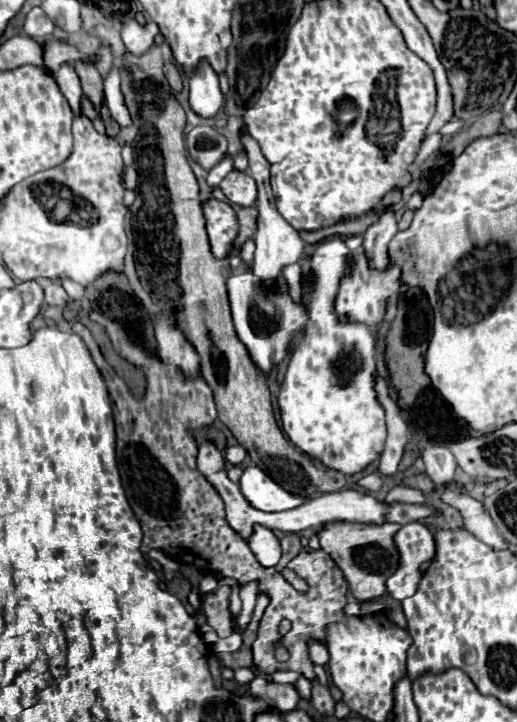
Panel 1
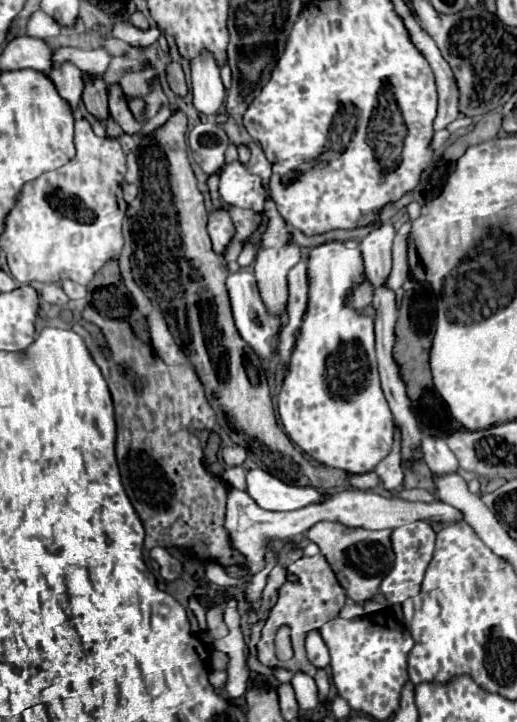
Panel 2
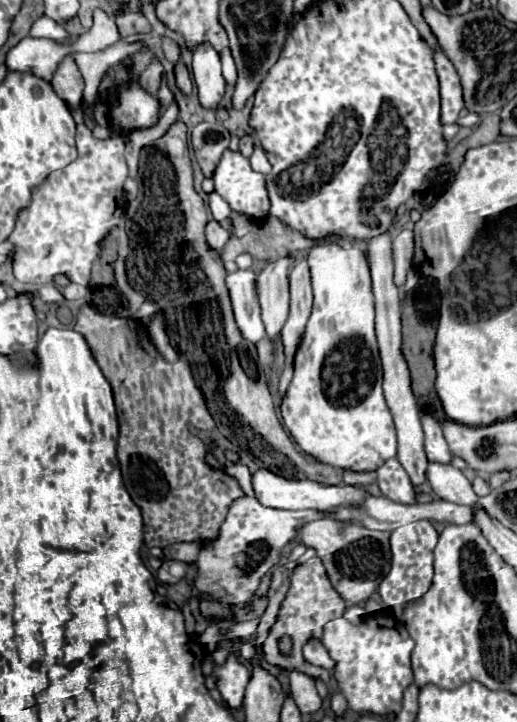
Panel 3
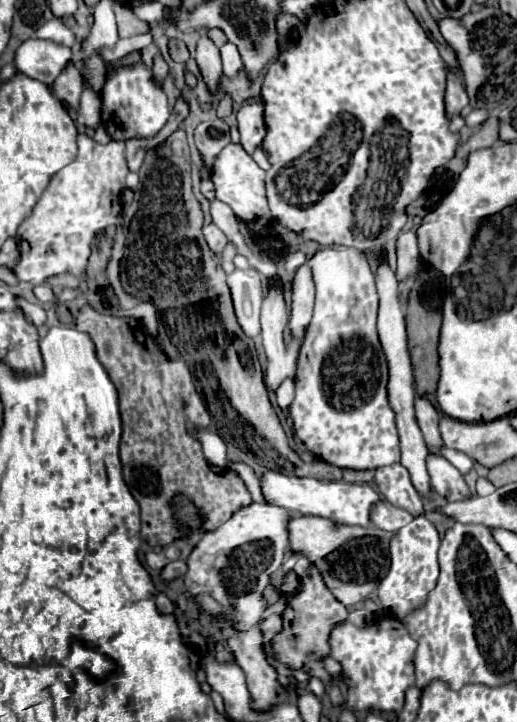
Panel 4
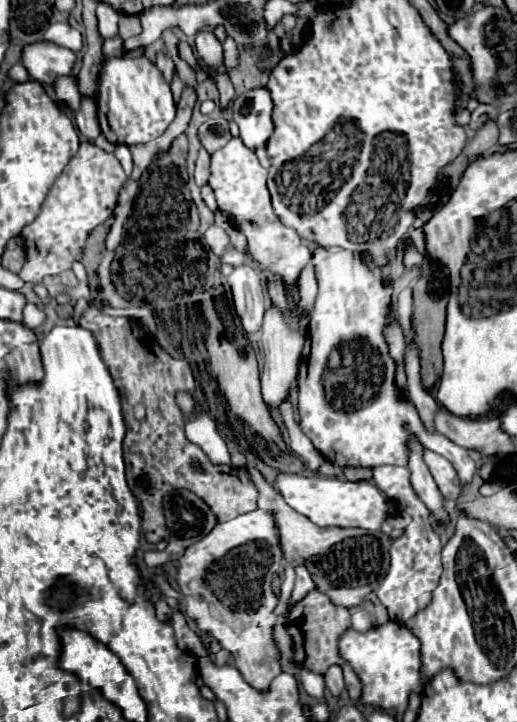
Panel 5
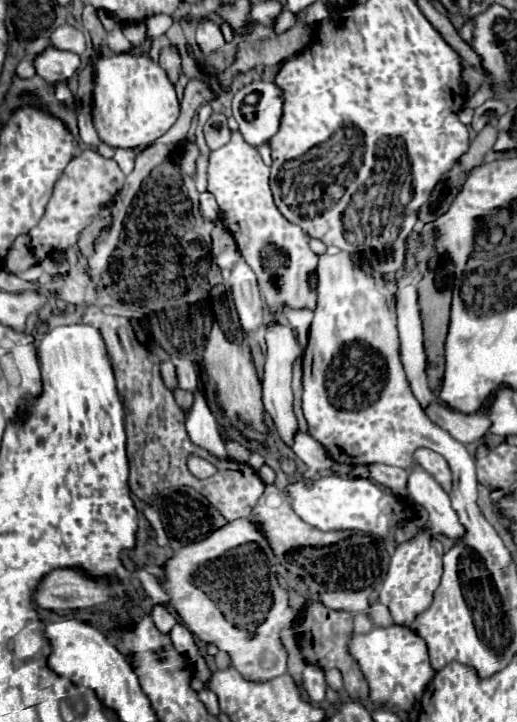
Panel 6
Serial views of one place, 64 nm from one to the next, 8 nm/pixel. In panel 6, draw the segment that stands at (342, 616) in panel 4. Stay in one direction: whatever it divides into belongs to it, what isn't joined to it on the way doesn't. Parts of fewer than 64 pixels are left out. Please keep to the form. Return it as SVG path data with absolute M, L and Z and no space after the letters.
M312 602L304 614L304 618L298 624L300 636L298 644L302 648L302 654L308 664L318 664L322 670L338 668L344 678L344 688L354 700L366 700L368 698L368 682L364 680L364 672L360 672L358 662L348 652L348 640L352 638L352 614L342 610L330 610L324 608L318 602Z

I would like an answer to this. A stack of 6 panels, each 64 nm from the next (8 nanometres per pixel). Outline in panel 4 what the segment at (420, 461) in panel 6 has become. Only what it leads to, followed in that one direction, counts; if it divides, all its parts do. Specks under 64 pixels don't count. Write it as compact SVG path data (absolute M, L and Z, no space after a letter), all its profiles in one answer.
M430 452L426 462L428 462L432 488L434 488L436 494L444 496L448 502L464 500L470 494L468 486L464 482L464 476L446 458L442 458L440 454Z

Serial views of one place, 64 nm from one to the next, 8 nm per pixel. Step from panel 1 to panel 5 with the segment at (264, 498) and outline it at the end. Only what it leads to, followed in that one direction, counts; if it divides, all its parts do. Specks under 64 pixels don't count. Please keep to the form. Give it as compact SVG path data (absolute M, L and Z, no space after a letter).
M280 474L276 478L276 488L284 496L286 504L312 520L320 528L364 528L364 530L380 530L384 518L394 510L394 504L368 480L350 482L346 478L334 476L296 476L296 474Z

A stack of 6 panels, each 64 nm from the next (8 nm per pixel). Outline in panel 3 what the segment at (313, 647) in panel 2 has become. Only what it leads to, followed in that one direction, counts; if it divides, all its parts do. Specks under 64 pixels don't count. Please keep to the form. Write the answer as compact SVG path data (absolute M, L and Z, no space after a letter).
M314 646L312 652L308 654L308 658L310 658L312 664L322 666L322 668L326 668L326 670L334 670L334 666L336 666L336 662L328 656L328 652L326 652L322 646Z

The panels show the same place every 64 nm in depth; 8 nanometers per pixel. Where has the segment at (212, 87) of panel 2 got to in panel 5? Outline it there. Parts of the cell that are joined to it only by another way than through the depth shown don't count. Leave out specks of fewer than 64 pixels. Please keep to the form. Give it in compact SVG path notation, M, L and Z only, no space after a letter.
M200 30L196 34L196 50L198 56L208 64L208 66L218 66L222 64L222 42L216 40L214 30Z

